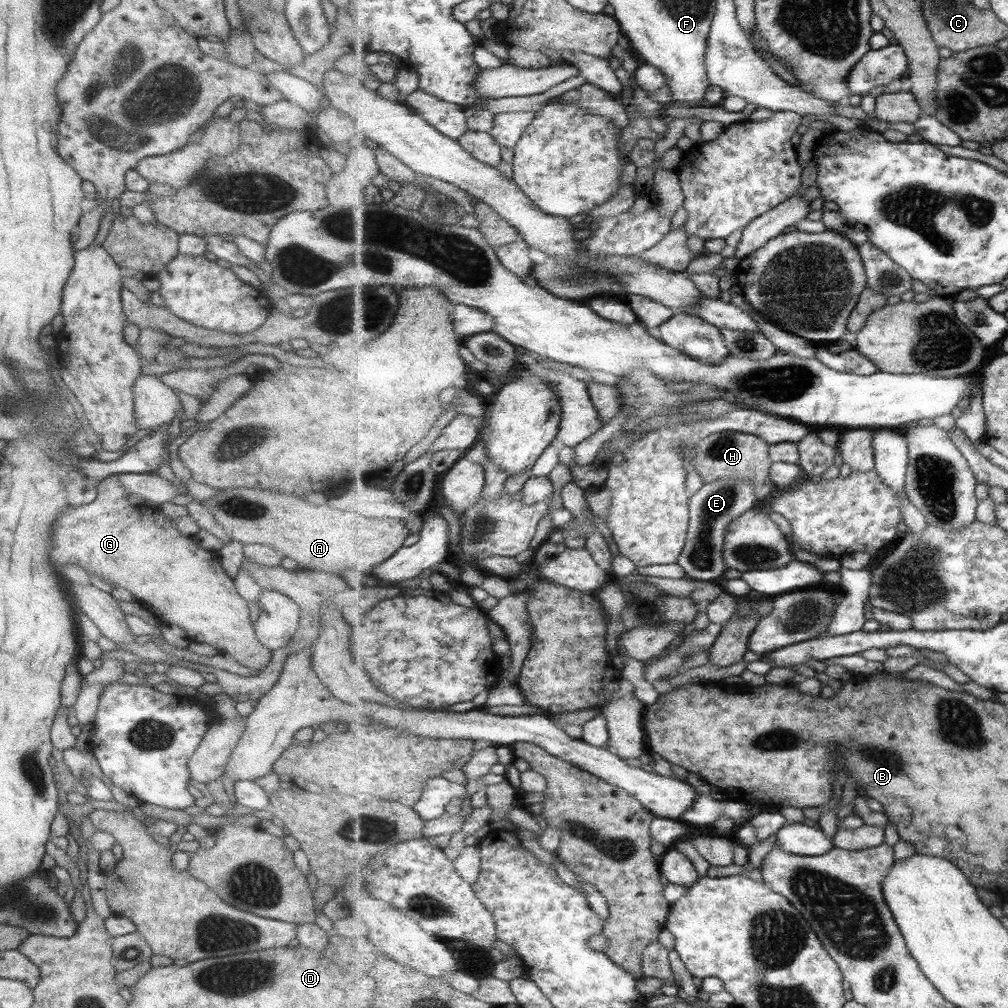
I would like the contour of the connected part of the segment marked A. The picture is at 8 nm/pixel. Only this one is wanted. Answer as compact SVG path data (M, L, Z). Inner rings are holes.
M253 488L219 489L213 497L201 501L201 505L208 510L216 524L223 528L232 541L244 544L262 544L273 548L285 558L297 563L299 568L315 571L337 573L353 578L367 578L375 567L395 556L411 531L405 522L395 518L369 518L355 516L343 510L335 510L327 504L311 506L299 498L285 496L285 493L267 492L267 490L253 490Z

